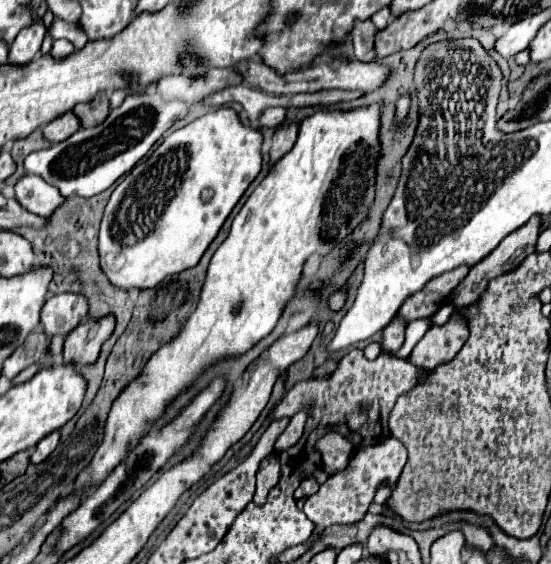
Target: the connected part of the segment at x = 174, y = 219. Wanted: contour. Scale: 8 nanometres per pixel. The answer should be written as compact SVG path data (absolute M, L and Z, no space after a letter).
M217 108L215 112L209 112L193 122L189 122L187 126L175 130L173 134L169 134L163 144L145 160L145 162L139 162L129 174L127 178L113 190L109 202L107 202L107 208L105 208L105 214L103 214L103 220L101 220L101 230L99 230L99 254L101 254L101 268L103 272L107 274L107 278L119 286L119 288L153 288L157 286L163 278L171 276L171 274L177 274L177 272L183 272L187 268L193 268L199 258L203 256L203 252L207 250L207 246L213 242L213 238L217 236L219 228L223 226L223 222L227 220L227 216L231 214L231 210L235 208L235 204L239 202L239 198L243 196L243 192L247 190L247 186L257 178L257 174L261 172L261 166L263 166L263 156L261 156L261 144L263 144L263 134L261 130L253 128L253 126L247 126L239 120L239 114L231 108Z

